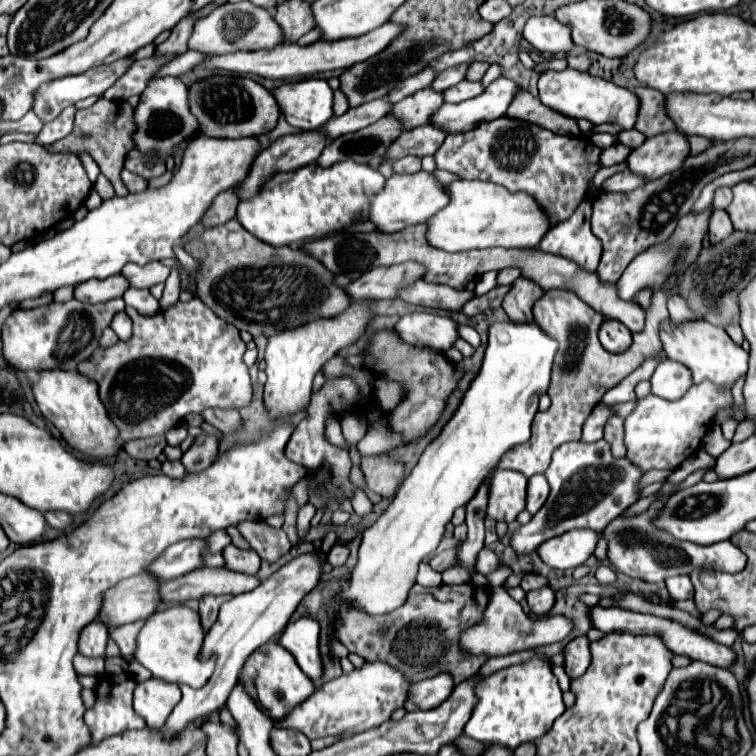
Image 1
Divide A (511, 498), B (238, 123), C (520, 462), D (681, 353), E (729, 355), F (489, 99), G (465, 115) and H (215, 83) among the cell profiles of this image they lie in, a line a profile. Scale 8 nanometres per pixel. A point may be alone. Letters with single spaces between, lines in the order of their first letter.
A
B H
C
D E
F G

